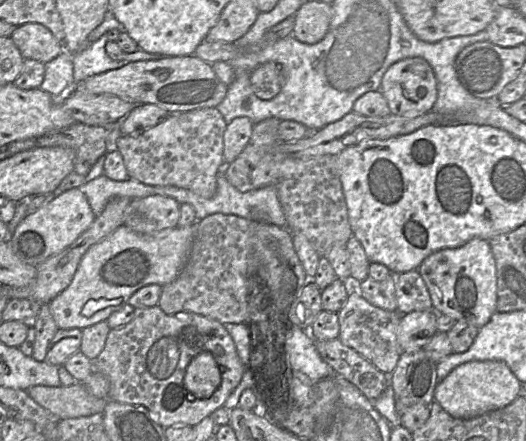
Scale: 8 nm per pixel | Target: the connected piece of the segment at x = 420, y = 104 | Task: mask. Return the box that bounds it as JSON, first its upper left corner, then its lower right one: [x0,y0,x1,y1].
[380,57,437,117]

